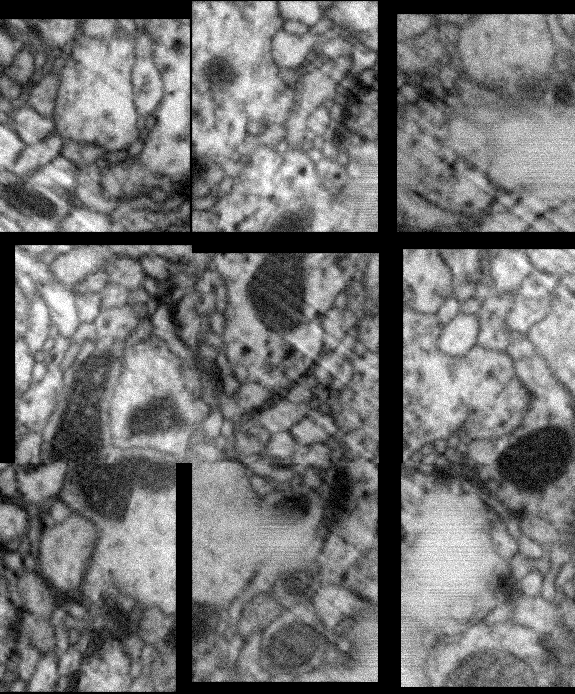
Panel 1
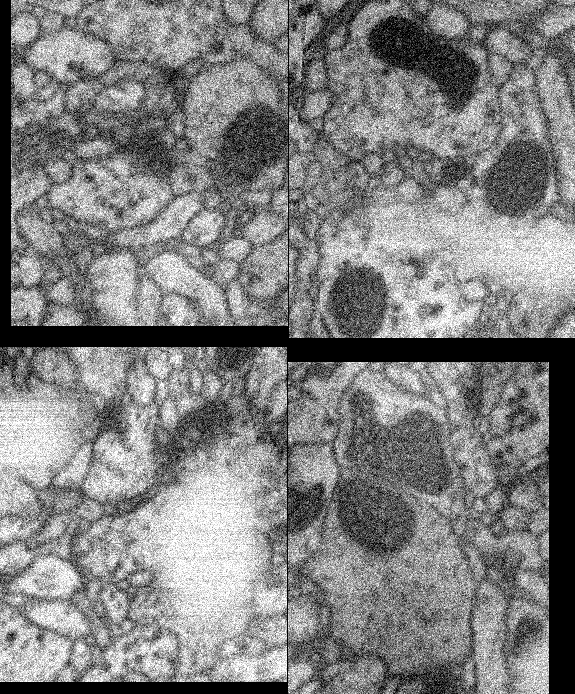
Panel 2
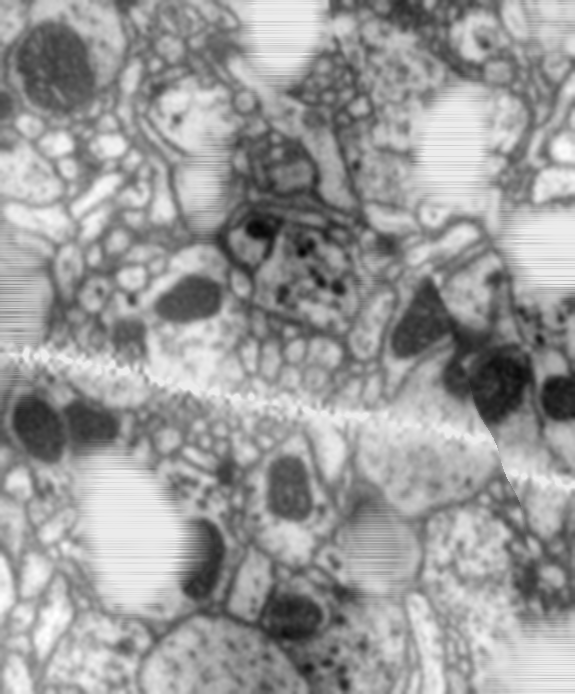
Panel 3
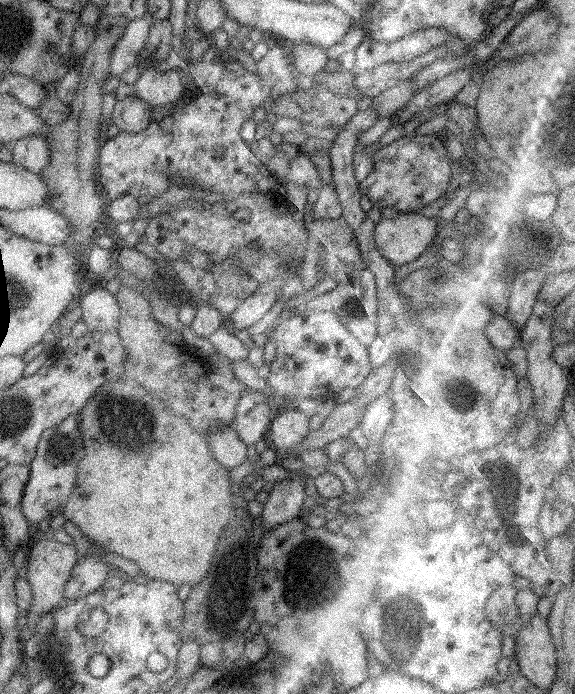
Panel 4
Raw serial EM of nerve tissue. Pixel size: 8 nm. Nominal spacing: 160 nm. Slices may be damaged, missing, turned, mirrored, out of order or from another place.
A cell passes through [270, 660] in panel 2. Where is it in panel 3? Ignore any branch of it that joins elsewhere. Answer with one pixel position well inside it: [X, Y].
[392, 223]

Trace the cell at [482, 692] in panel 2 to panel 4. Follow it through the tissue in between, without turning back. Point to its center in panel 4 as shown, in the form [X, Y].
[286, 498]

